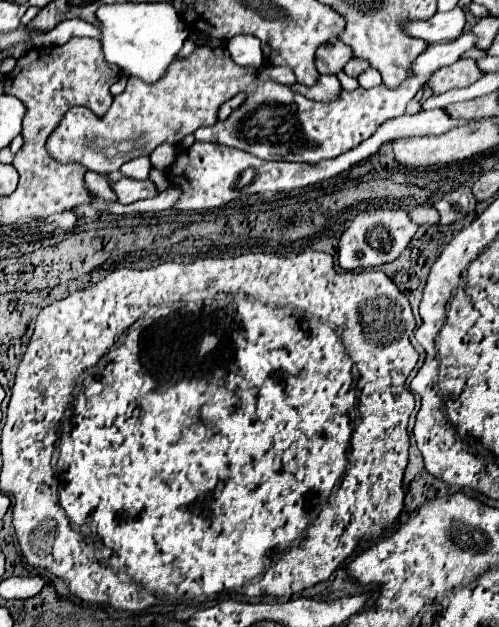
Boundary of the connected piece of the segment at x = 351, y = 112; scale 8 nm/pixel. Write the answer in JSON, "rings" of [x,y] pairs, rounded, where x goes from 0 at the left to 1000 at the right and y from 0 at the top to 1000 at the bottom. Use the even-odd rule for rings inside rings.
{"rings":[[[928,51],[916,64],[888,70],[860,70],[856,83],[840,89],[828,102],[828,121],[800,140],[780,144],[768,134],[752,140],[715,140],[707,147],[683,147],[683,159],[667,163],[627,163],[607,153],[591,153],[579,137],[551,131],[515,134],[511,147],[495,153],[487,169],[479,169],[455,191],[435,195],[415,204],[395,204],[387,211],[391,226],[435,226],[467,236],[503,242],[527,255],[579,255],[579,258],[643,258],[671,252],[727,223],[735,223],[772,191],[812,182],[816,163],[836,150],[856,121],[884,105],[916,99],[936,80],[952,77],[956,57]]]}

